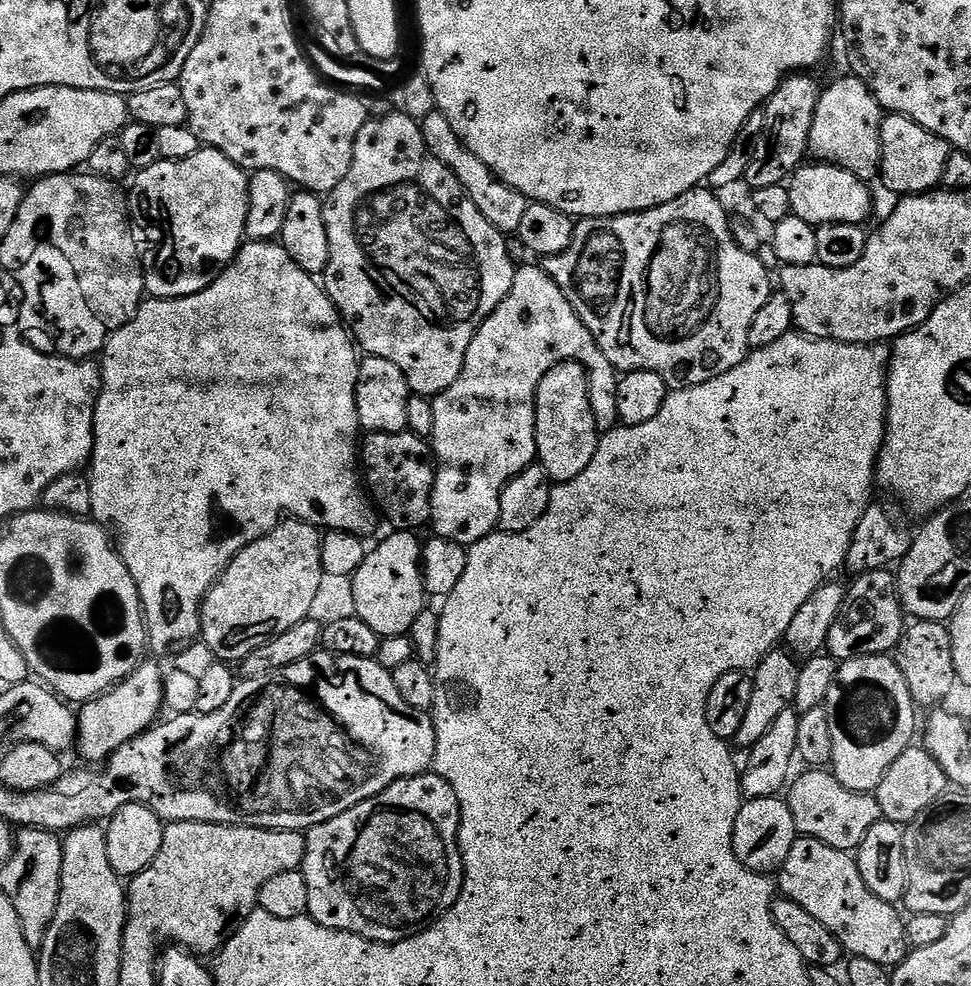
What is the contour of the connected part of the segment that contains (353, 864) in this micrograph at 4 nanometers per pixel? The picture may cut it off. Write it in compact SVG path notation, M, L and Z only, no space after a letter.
M435 774L411 776L405 780L399 780L391 784L386 791L338 814L338 818L330 818L325 824L319 824L307 829L306 839L308 849L304 855L302 871L306 878L306 890L310 890L310 902L307 915L314 922L326 926L335 932L352 932L375 944L397 944L406 938L415 936L418 930L423 930L429 924L435 924L441 920L458 898L458 894L464 885L464 863L460 857L460 807L454 790L443 778Z

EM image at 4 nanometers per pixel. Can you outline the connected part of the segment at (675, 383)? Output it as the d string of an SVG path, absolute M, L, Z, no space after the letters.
M701 186L682 194L674 202L666 202L657 208L651 208L645 212L631 212L625 216L601 216L599 218L584 218L579 221L574 230L574 242L557 256L549 256L543 261L544 273L558 285L562 294L574 306L578 318L590 330L590 334L598 342L602 354L610 358L610 362L616 367L617 373L637 372L638 370L650 370L658 374L668 384L669 389L689 388L690 386L702 386L702 382L710 382L730 370L734 370L743 362L750 349L750 326L754 326L754 318L758 318L758 310L766 306L766 302L772 297L774 280L770 277L770 270L754 252L742 250L738 242L734 240L730 215L723 208L722 203L716 197L715 191Z

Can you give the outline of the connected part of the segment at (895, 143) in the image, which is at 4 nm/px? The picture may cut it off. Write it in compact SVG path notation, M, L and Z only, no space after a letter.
M885 115L880 131L879 183L884 183L897 197L918 196L941 187L950 145L942 138L922 130L918 122L905 116Z

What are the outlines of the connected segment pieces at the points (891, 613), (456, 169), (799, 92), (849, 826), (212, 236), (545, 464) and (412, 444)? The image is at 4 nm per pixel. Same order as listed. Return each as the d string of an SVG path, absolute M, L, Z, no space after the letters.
M891 571L867 572L864 576L855 577L847 589L844 605L834 618L834 626L830 626L828 635L827 655L837 662L853 660L854 658L866 658L867 656L886 656L895 649L896 643L904 634L906 627L906 613L900 605L900 589L895 575L891 576Z
M437 110L429 117L419 121L419 126L430 154L434 154L434 158L438 158L438 162L442 162L442 166L446 166L454 174L454 178L458 178L458 182L462 182L470 202L474 202L474 206L478 206L478 210L482 210L482 214L499 232L519 233L522 218L526 218L529 200L518 190L506 186L506 182L499 180L494 174L494 170L490 170L490 166L486 166L486 162L482 162L482 158L470 154L470 150L460 141L458 134L454 134L454 126L450 126L446 114Z
M792 74L778 86L762 111L770 127L764 137L760 152L750 162L747 181L753 189L784 184L809 155L810 126L814 126L814 110L820 101L822 84L812 74Z
M804 770L797 780L796 778L797 776L787 789L786 803L794 818L797 833L826 842L826 846L834 850L855 853L862 838L870 834L870 826L882 819L875 795L846 790L846 786L842 786L842 782L838 782L838 778L828 770Z
M201 147L194 158L182 158L182 162L158 161L154 166L139 169L136 181L130 188L130 212L133 217L144 212L148 224L164 227L165 248L156 252L156 261L144 273L144 290L154 300L181 300L209 288L234 262L246 237L246 214L250 206L248 189L249 173L238 167L226 154L213 148Z
M576 360L556 364L542 378L536 395L536 454L548 479L565 484L578 478L590 466L600 438L589 369Z
M370 432L358 448L362 480L375 507L396 530L420 530L432 518L432 495L438 467L431 443L423 436L402 432Z

